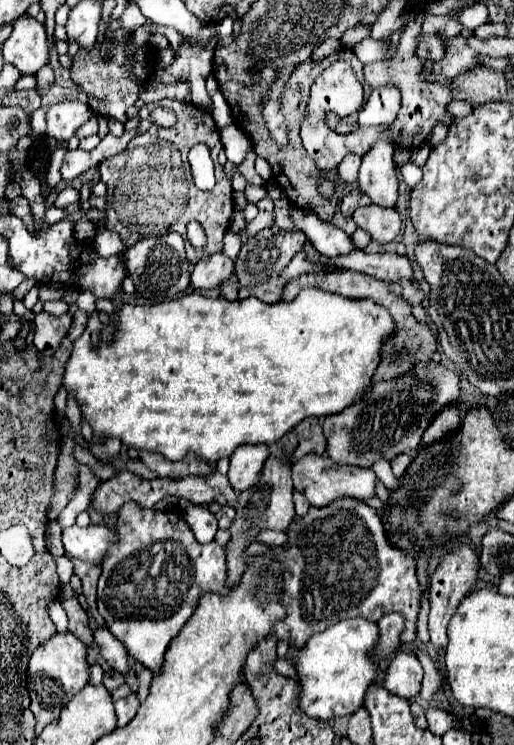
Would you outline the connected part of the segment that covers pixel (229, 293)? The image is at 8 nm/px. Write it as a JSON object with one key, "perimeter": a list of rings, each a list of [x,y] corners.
{"perimeter":[[[232,274],[232,278],[224,286],[220,286],[220,292],[222,292],[222,298],[226,298],[226,300],[234,300],[236,298],[236,294],[238,294],[236,274]]]}

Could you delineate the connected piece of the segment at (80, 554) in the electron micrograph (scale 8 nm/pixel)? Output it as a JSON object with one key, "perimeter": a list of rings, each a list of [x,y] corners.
{"perimeter":[[[74,524],[62,530],[62,542],[68,556],[102,564],[104,552],[110,548],[110,544],[116,542],[116,532],[108,526],[80,528]]]}

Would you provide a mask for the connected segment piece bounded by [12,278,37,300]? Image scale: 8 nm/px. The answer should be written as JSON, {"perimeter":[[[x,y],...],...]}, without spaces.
{"perimeter":[[[26,278],[13,292],[14,300],[23,300],[25,295],[35,286],[37,285],[36,280],[34,278]]]}

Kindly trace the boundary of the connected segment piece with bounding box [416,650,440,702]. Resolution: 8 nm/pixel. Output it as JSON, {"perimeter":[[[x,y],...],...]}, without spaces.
{"perimeter":[[[426,650],[416,652],[416,658],[420,660],[420,664],[422,664],[422,668],[424,668],[420,698],[428,702],[430,696],[432,696],[432,692],[438,692],[438,690],[440,690],[440,672],[434,668],[434,662],[432,662],[432,658],[428,656]]]}

